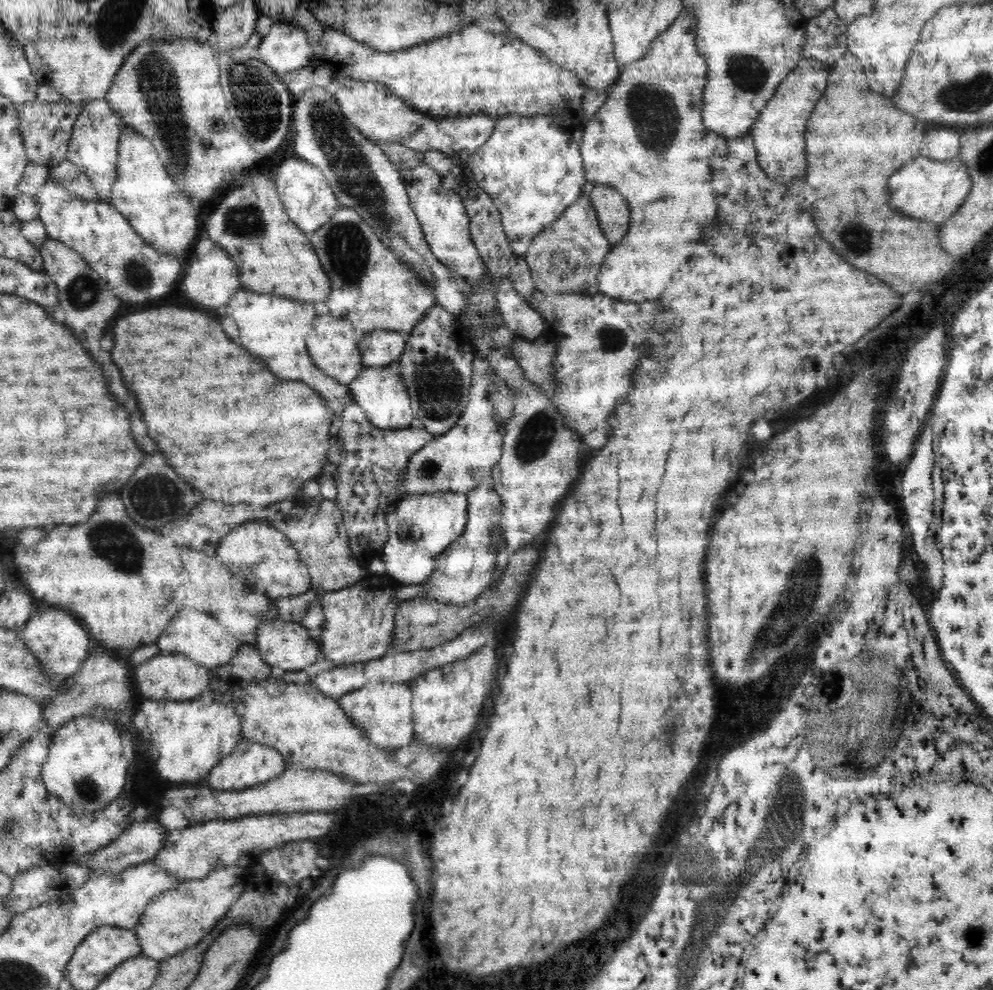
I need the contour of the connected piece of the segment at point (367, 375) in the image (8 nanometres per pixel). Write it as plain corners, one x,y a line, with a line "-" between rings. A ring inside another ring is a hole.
393,362
392,366
378,366
378,368
366,368
358,373
358,376
348,385
356,403
366,413
368,420
378,429
403,429
413,426
415,420
411,411
410,397
402,381
399,362

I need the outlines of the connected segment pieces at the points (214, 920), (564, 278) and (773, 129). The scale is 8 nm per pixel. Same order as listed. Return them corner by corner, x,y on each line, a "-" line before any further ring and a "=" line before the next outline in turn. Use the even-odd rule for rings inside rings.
240,865
220,867
211,870
204,878
181,881
174,890
152,898
135,928
141,954
160,962
184,952
184,946
196,946
220,924
220,920
226,918
232,904
241,896
243,887
240,888
240,882
244,884
244,881
=
590,197
576,199
554,222
546,225
534,238
524,255
535,288
545,294
594,295
599,291
598,276
606,255
613,246
600,229
598,215
=
802,58
798,66
782,82
774,96
762,109
752,124
751,135
754,141
757,161
766,174
776,182
794,182
806,176
806,148
804,130
817,102
822,98
829,78
824,63

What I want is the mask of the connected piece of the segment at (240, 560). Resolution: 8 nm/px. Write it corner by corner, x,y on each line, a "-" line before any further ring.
246,522
246,524
240,524
240,526
231,529
220,539
215,554
230,573
243,579
244,586
248,586
248,590
256,590
256,592
264,593
270,598
298,596
304,594
311,587
309,570
300,560
299,552
283,532
276,530
274,526
270,526
266,522

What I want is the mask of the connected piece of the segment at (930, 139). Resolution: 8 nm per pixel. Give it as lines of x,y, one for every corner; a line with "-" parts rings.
948,127
925,131
921,155
934,161
947,161
958,157
961,149
960,133

